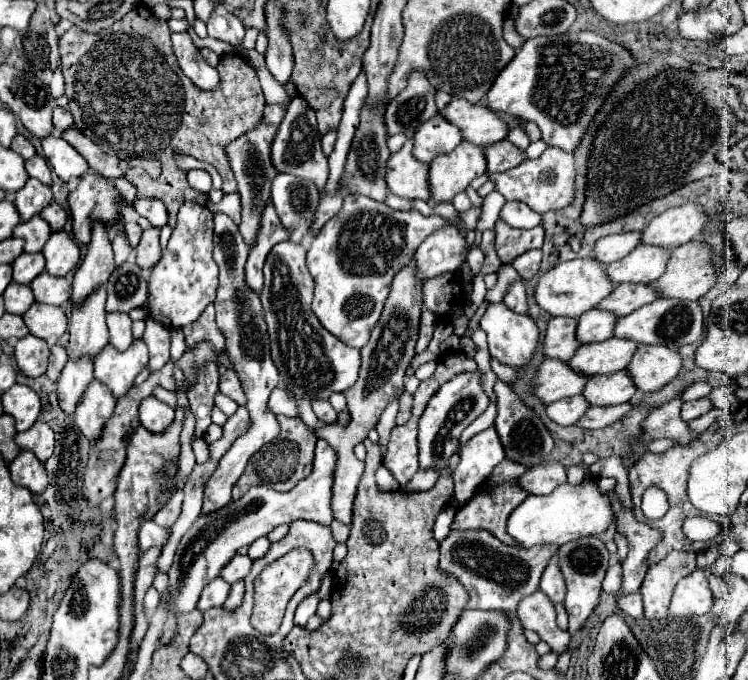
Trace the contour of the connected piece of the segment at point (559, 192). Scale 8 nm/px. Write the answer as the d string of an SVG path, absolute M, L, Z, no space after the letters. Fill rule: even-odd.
M547 147L539 159L525 159L525 163L509 171L489 173L489 181L495 183L495 191L499 191L505 199L527 203L533 211L545 213L551 209L561 209L573 199L573 161L575 159L571 153L557 147Z

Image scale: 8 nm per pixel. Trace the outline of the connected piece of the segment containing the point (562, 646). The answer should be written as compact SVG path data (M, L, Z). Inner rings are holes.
M537 591L533 597L525 597L521 601L517 615L521 617L521 623L525 629L533 629L541 641L545 641L553 653L563 655L571 647L571 637L567 631L559 629L555 623L555 607L545 597L545 593Z

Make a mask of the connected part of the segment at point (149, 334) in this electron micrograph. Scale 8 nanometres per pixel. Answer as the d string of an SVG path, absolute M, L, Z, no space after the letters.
M149 317L143 341L149 347L149 369L151 371L161 369L169 361L169 357L171 357L171 353L169 353L169 349L171 349L169 329L165 329L163 325L157 325L157 321L153 321Z

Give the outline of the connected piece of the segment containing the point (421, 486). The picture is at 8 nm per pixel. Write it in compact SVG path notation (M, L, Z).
M421 469L417 475L413 475L413 479L411 479L411 483L409 483L409 487L405 487L407 491L427 491L427 489L431 489L435 483L437 483L437 479L439 479L439 471L435 471L435 469Z

